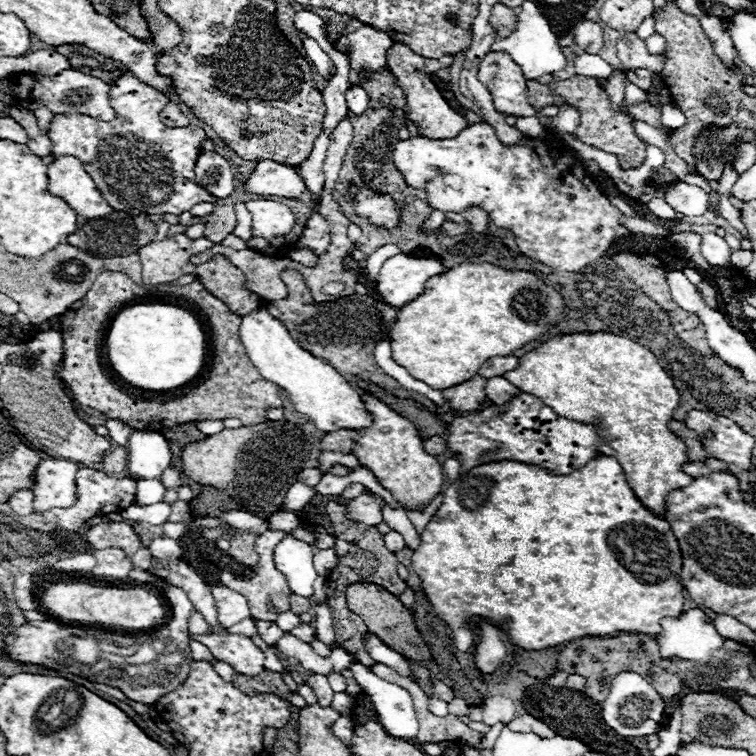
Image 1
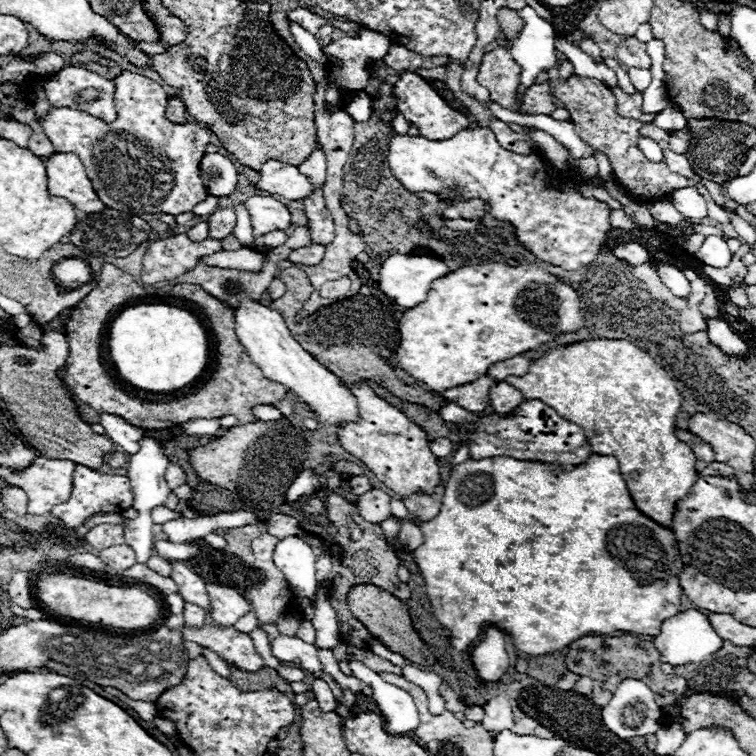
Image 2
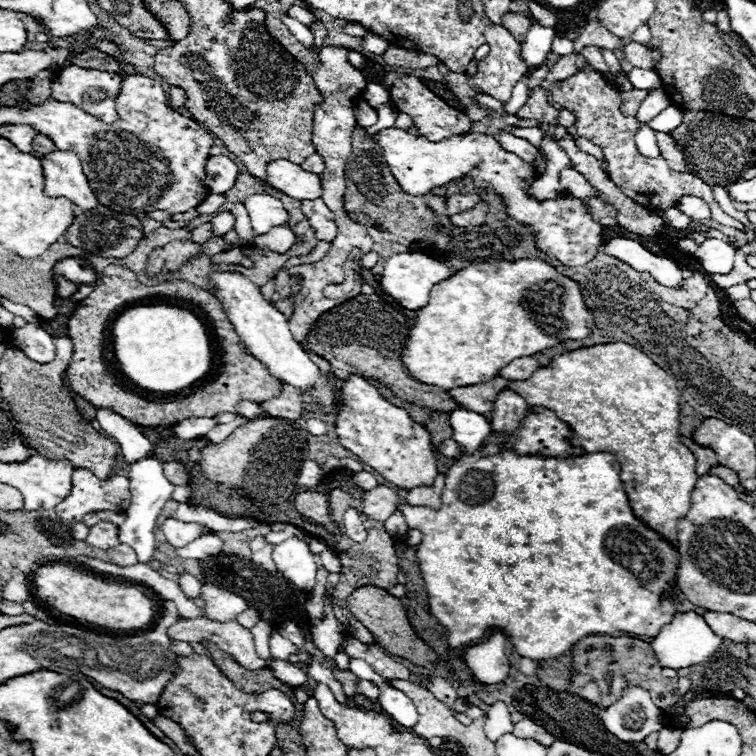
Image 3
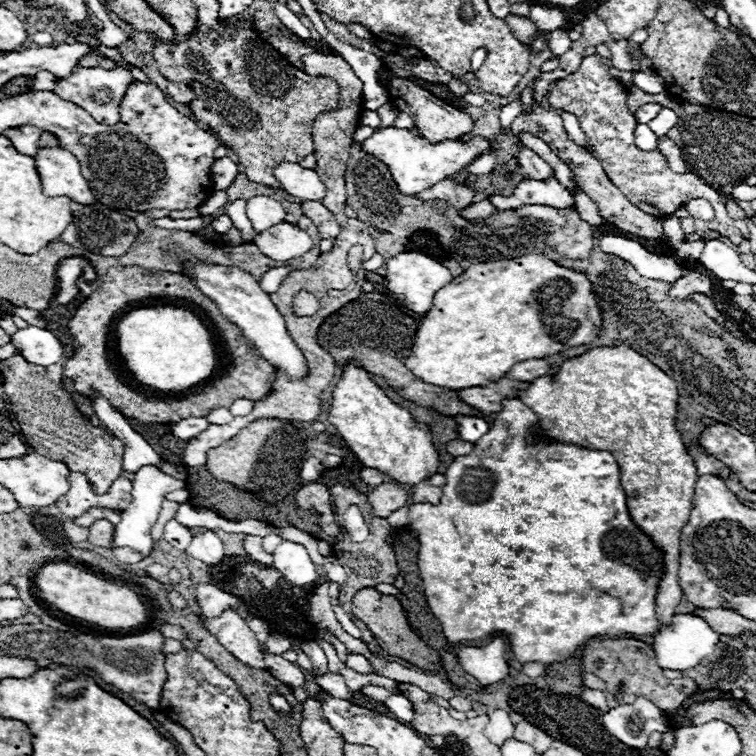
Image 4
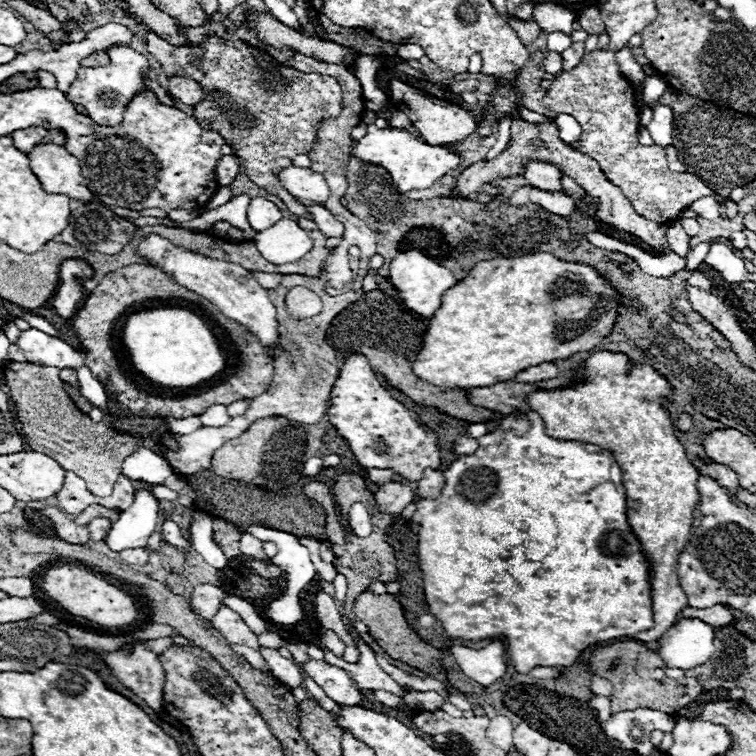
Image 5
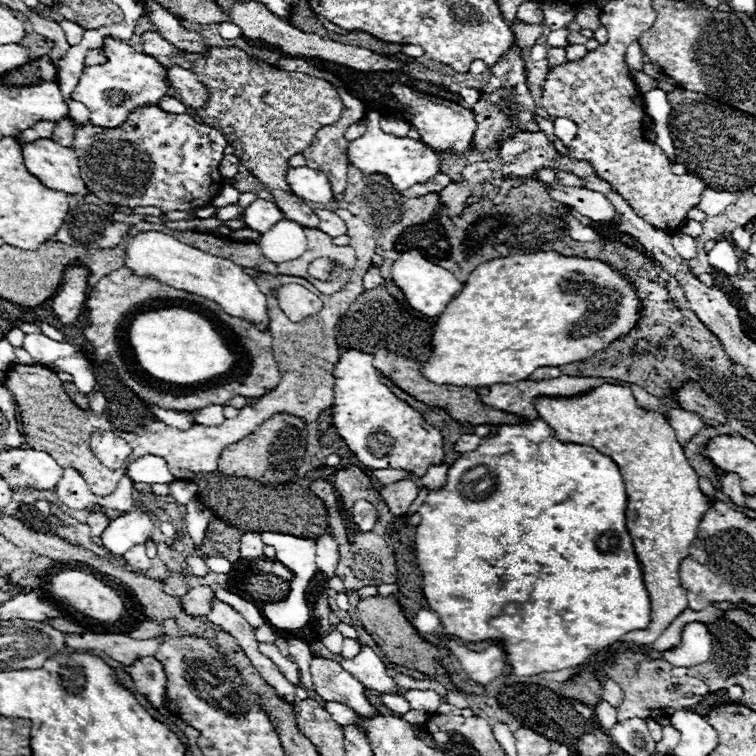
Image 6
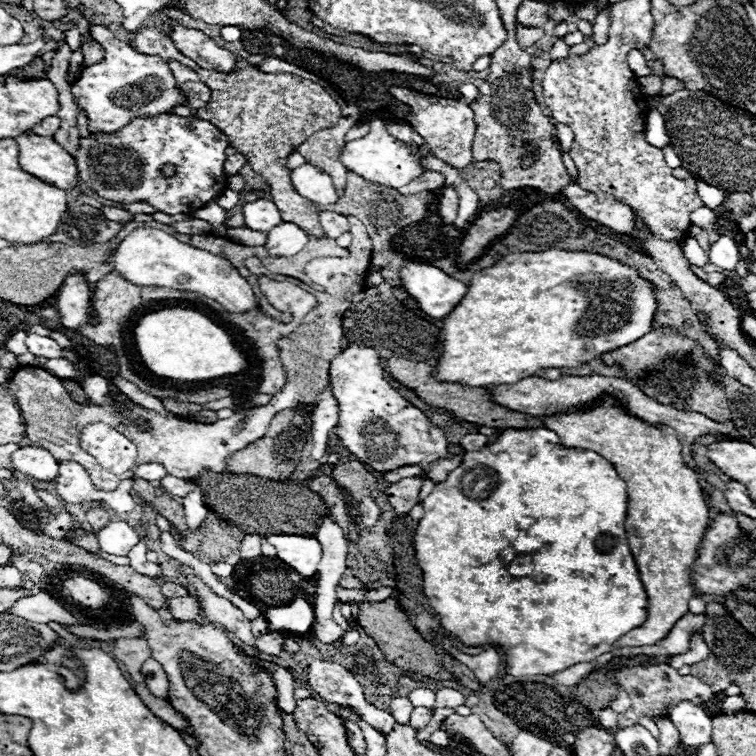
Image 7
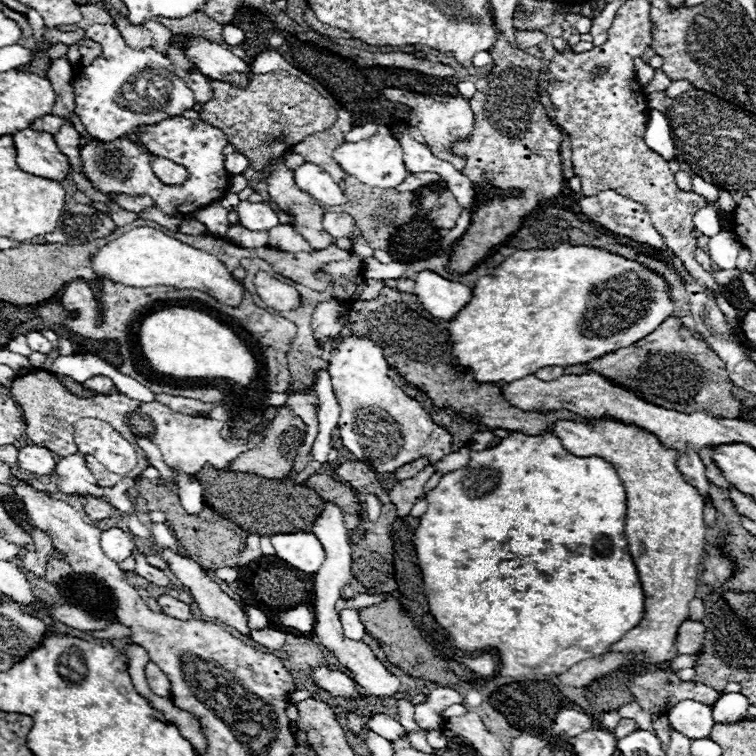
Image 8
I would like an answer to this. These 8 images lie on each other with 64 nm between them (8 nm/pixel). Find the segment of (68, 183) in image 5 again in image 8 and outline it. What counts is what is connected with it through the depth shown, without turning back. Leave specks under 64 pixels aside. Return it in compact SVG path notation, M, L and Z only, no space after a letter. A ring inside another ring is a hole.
M26 128L22 132L16 132L12 138L18 152L18 166L22 170L58 182L70 174L70 162L56 146L52 134L42 134Z

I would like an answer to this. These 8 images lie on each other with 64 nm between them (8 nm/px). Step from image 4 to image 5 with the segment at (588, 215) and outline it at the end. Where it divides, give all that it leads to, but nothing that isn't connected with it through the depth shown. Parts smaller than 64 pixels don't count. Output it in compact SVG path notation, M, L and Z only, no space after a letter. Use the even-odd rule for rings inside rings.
M562 176L562 186L572 194L574 200L582 200L582 198L586 196L586 192L584 192L584 190L582 190L570 176Z

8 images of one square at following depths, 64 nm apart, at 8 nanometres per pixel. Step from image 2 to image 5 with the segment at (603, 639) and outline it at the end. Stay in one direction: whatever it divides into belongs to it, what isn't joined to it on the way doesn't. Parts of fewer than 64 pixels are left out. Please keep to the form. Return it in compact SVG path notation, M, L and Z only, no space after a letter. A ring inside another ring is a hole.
M638 640L596 646L590 654L588 666L596 676L612 682L614 690L610 696L610 704L612 704L612 710L616 710L616 712L634 710L638 706L648 706L648 708L654 708L654 710L660 710L666 714L674 714L680 708L684 708L686 704L690 704L704 690L696 678L682 678L682 682L666 678L666 674L664 674L666 666L660 660L660 656L656 652L648 650Z

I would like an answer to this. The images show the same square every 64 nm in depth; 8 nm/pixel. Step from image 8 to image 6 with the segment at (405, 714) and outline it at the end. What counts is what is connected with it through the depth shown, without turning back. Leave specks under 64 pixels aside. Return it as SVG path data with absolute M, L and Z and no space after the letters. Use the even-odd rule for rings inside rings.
M382 694L380 700L384 702L384 706L388 706L396 716L404 716L410 710L410 704L404 700L404 696L396 696L396 694Z

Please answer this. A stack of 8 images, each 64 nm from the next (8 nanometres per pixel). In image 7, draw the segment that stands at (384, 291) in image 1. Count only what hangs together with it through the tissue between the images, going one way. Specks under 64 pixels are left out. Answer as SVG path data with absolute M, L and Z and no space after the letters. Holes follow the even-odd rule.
M404 260L398 270L402 288L416 300L418 308L432 318L444 318L464 298L466 284L448 276L444 270L420 260Z

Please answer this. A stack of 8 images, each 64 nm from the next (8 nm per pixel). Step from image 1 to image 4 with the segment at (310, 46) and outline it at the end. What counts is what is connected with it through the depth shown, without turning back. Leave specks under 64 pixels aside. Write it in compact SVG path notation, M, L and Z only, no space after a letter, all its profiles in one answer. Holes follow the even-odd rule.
M276 4L274 12L276 12L276 16L280 18L280 22L282 22L292 34L296 34L296 36L302 38L302 40L310 40L310 30L308 30L308 28L300 22L300 18L294 16L284 4Z

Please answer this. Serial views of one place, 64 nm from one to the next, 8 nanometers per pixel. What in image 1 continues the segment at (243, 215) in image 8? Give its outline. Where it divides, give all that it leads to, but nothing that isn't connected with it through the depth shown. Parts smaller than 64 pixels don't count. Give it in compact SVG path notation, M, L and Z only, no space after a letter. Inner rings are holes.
M250 200L246 208L252 216L252 236L274 240L276 236L286 236L296 224L290 208L276 200Z

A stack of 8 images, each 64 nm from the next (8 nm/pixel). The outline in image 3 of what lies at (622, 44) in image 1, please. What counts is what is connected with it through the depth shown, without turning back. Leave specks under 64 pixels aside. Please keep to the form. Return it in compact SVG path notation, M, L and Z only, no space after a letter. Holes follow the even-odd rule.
M628 42L624 48L622 48L622 54L624 54L624 60L636 68L644 68L644 70L652 70L654 64L652 64L652 56L648 52L648 48L640 42Z

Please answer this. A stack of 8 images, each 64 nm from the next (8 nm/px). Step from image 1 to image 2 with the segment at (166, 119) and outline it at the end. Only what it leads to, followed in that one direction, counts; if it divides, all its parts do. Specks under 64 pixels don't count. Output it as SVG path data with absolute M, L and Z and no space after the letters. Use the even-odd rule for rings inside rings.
M170 98L166 108L166 118L170 122L186 122L186 108L180 98Z

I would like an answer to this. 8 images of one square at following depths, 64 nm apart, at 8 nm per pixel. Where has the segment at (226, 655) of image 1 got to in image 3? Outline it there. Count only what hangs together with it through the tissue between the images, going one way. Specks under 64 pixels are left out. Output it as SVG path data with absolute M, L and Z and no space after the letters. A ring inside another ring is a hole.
M180 620L168 628L172 640L182 642L202 642L208 640L222 652L230 654L244 668L264 668L264 660L254 650L254 638L250 630L242 628L236 620L216 622L216 620Z

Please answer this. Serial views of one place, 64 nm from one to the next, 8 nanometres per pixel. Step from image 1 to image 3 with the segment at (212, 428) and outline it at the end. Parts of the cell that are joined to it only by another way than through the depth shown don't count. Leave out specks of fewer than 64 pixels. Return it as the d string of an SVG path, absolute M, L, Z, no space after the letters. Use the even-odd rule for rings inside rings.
M188 418L178 424L174 424L174 434L180 440L192 440L204 436L210 428L214 428L218 422L214 418Z

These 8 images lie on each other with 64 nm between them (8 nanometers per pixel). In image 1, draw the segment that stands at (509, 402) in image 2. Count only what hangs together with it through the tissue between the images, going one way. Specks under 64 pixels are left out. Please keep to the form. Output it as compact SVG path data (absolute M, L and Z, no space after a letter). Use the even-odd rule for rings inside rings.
M494 376L490 380L486 380L486 396L496 402L496 404L504 404L508 402L514 394L518 394L518 388L514 388L514 384L510 384L504 376Z

